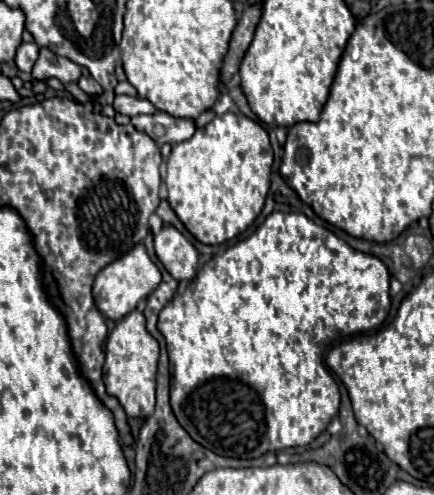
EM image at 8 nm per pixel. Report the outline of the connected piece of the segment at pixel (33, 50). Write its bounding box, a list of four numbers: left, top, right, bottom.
[16,44,38,72]

